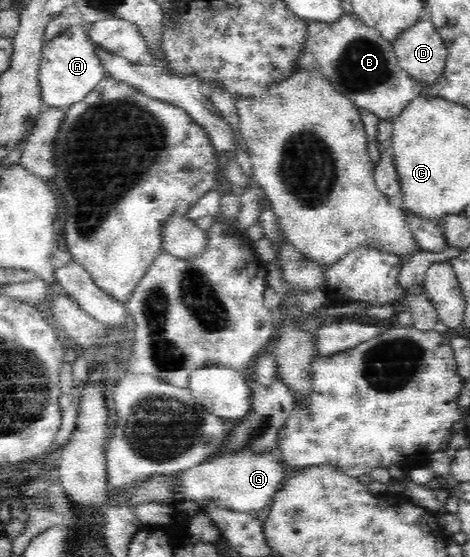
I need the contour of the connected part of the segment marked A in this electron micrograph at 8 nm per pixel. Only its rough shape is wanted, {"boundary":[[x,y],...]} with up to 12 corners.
{"boundary":[[82,23],[46,41],[41,100],[84,101],[108,76]]}

